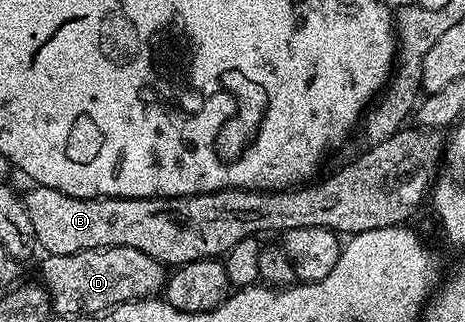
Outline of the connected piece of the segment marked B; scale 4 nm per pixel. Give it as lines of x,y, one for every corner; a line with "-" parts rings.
424,127
402,128
400,133
391,135
387,139
378,141
368,146
362,157
354,159
350,165
342,167
338,173
333,173
330,177
325,178
319,185
314,184
312,187
297,187
292,191
258,191
255,189
220,189
214,193
200,193
194,197
72,197
63,191
55,191
46,185
37,185
28,194
24,194
23,200
27,209
27,215
31,215
31,223
35,223
35,235
37,236
37,244
46,254
54,253
55,255
75,255
79,251
91,251
92,249
110,249
111,247
135,247
135,251
143,251
143,255
151,255
151,259
160,261
166,267
176,267
178,265
186,265
192,261
207,261
210,259
224,258
231,247
235,247
235,243
239,243
239,239
247,239
254,235
262,235
261,233
277,233
287,229
298,229
299,227
327,227
333,230
338,235
352,235
354,233
362,233
363,231
375,231
383,227
391,227
392,225
406,224
410,219
409,216
420,207
421,204
426,204
427,198
431,193
431,186
439,172
439,166
443,161
443,137
440,132

